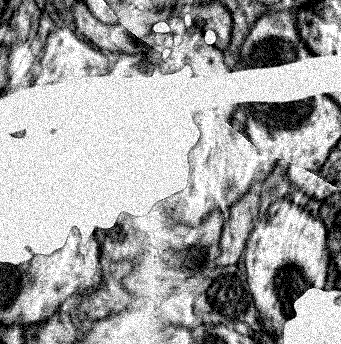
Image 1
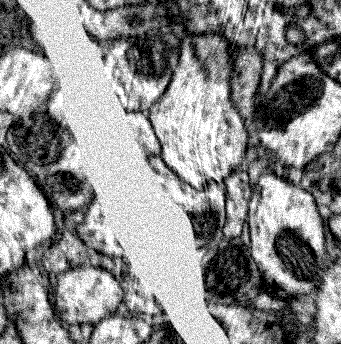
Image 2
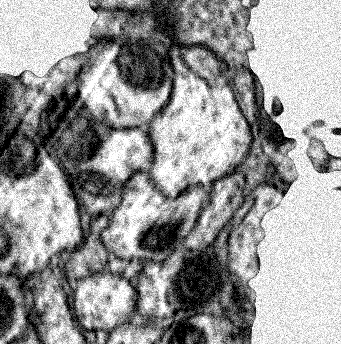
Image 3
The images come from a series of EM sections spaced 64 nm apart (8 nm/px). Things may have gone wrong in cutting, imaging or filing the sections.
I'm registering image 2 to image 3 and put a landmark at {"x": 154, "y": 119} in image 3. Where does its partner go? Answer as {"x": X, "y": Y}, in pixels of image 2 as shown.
{"x": 153, "y": 108}

